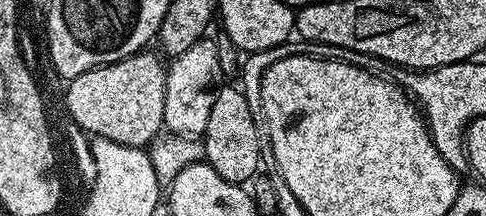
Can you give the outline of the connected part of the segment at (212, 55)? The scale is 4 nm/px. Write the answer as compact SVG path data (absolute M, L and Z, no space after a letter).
M208 40L196 41L194 47L182 51L182 55L171 58L167 66L164 129L169 134L200 139L206 131L206 123L210 123L210 107L212 106L210 90L217 84L215 81L220 77L220 49L214 42Z

